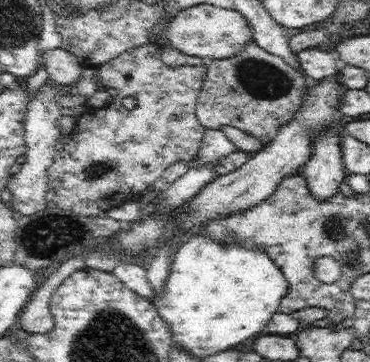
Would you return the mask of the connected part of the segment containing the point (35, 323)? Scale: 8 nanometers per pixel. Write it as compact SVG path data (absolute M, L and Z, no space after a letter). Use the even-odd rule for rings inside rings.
M69 259L68 263L55 269L53 275L49 275L47 281L35 289L30 301L22 309L18 319L18 327L27 333L47 333L54 326L54 318L50 313L50 298L55 290L75 271L85 269L85 259Z

